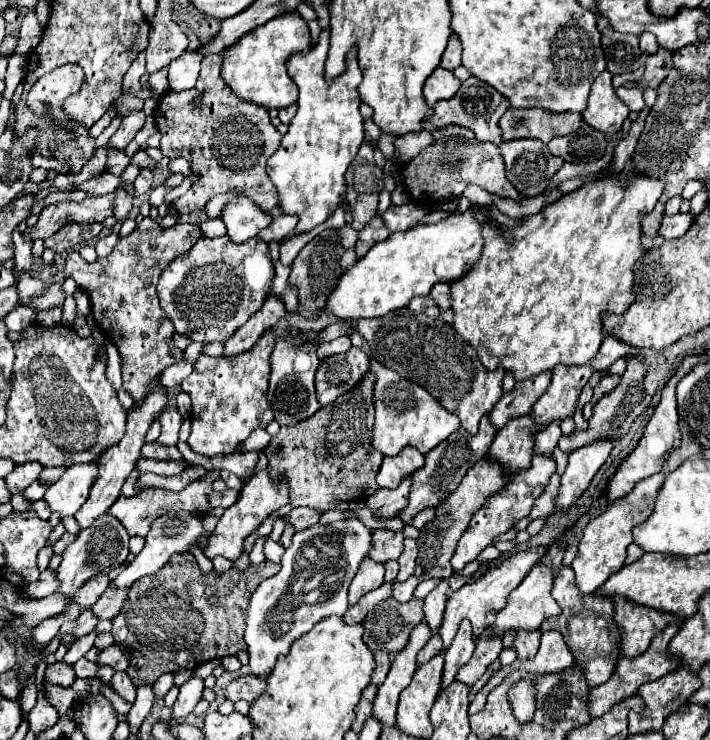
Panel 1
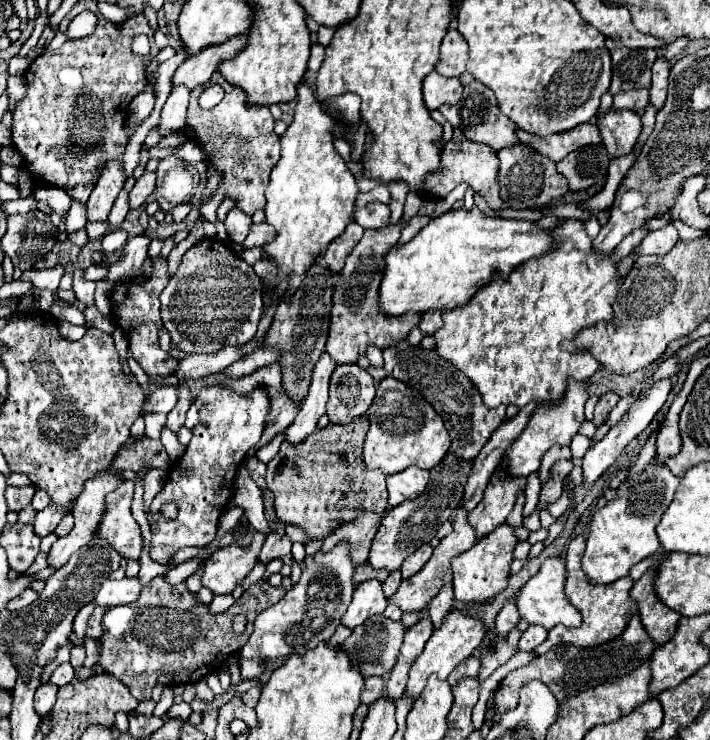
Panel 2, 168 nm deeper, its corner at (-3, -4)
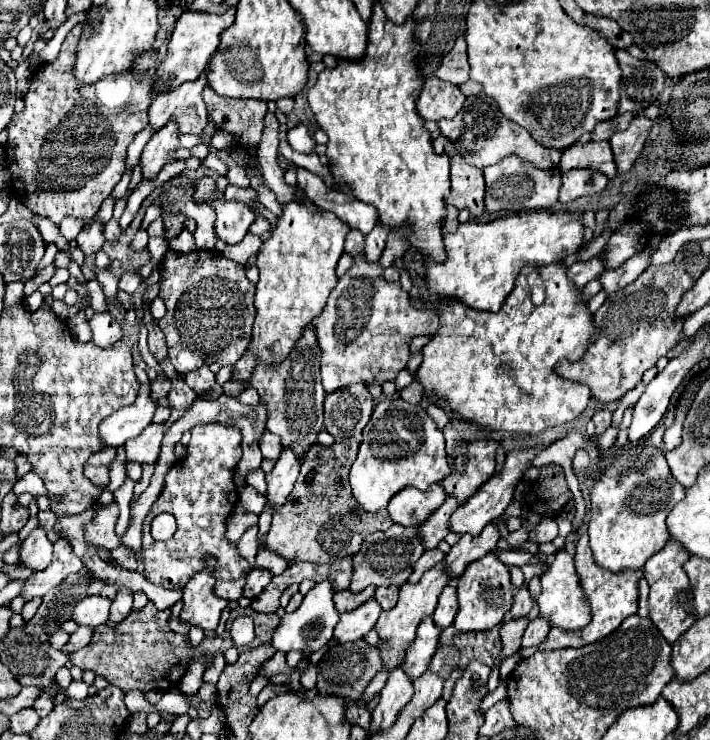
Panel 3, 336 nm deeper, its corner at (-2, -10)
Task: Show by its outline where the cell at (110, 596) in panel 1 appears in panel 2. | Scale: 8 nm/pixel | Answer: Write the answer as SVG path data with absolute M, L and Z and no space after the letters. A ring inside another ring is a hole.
M94 608L90 620L88 620L88 628L86 628L86 634L84 634L84 640L86 638L100 638L102 634L102 616L104 616L106 608Z

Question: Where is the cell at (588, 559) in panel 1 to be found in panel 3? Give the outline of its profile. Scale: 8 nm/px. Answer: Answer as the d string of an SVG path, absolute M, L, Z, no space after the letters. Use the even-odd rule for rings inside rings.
M639 446L635 450L627 450L623 458L631 458L631 464L627 466L627 460L621 460L621 466L613 464L603 472L601 480L593 484L591 488L591 512L589 512L589 544L593 550L593 558L597 566L609 570L609 572L623 572L623 570L641 570L649 556L659 552L667 540L669 532L665 526L665 518L671 512L671 508L685 496L685 490L679 486L679 482L671 476L669 466L665 462L665 456L655 446Z

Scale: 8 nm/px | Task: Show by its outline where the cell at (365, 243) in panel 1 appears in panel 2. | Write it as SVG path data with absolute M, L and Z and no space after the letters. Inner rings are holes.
M409 192L404 204L403 215L396 226L386 226L378 230L364 230L362 240L354 246L350 256L346 258L346 266L342 270L342 280L334 284L332 296L332 310L330 310L330 334L326 342L326 352L336 364L356 364L360 354L366 354L368 346L376 346L380 350L390 348L406 340L408 332L420 324L420 314L402 314L402 316L388 316L378 308L378 290L382 282L382 274L386 270L384 256L400 238L400 230L408 218L418 214L422 205L421 196Z

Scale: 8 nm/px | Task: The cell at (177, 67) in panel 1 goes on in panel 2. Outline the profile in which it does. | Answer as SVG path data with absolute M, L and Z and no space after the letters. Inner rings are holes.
M174 88L172 94L168 96L164 108L162 108L162 118L158 124L160 136L170 136L186 128L186 110L188 110L188 100L190 92L188 88Z

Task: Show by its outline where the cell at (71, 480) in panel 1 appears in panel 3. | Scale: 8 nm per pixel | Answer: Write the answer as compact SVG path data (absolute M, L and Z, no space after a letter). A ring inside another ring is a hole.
M35 528L21 546L21 560L25 566L33 570L43 570L51 564L53 544L49 542L43 528Z

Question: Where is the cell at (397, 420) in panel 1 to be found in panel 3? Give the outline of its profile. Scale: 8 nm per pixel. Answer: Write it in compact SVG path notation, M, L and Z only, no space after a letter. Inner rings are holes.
M401 396L381 400L369 424L363 430L357 460L351 466L351 488L357 502L375 512L385 508L389 498L405 486L427 490L433 482L441 482L449 474L445 456L445 438L433 418L421 408Z

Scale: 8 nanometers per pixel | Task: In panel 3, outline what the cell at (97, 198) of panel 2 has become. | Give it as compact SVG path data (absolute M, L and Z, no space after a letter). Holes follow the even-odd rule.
M99 220L91 222L89 226L85 226L79 236L77 236L77 246L85 252L85 254L95 254L101 250L105 242L105 236L103 236L103 224Z

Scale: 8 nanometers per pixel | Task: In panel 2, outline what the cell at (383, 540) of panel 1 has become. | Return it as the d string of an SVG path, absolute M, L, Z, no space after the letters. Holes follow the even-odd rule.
M362 564L354 570L354 576L352 576L352 584L358 586L360 582L366 582L366 580L378 580L378 582L384 582L388 578L386 572L374 572L368 564Z

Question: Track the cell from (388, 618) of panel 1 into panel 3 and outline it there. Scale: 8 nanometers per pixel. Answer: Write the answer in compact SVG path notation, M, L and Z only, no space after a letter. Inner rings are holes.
M363 638L349 644L337 644L325 652L317 666L317 690L321 694L337 694L343 698L359 698L373 676L381 670L381 654L377 654L377 646L367 644Z

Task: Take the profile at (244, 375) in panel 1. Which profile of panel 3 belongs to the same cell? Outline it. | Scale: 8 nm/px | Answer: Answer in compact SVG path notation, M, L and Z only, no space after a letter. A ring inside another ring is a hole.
M201 424L195 426L191 430L191 442L187 444L187 456L179 462L181 470L169 470L165 476L165 486L161 496L157 498L157 502L151 506L151 512L147 514L147 518L143 520L143 556L145 556L145 570L147 570L147 580L163 586L163 588L175 588L177 584L181 584L181 588L187 584L187 580L199 572L201 568L205 568L203 564L203 556L205 554L213 554L217 556L217 566L215 566L215 576L219 580L235 580L241 574L245 574L249 570L249 564L239 556L237 546L225 540L225 518L233 512L239 496L237 496L237 486L233 482L235 476L235 466L241 460L241 432L235 426L223 426L223 424ZM161 512L171 512L177 518L177 532L175 536L165 542L165 544L155 544L155 540L149 534L149 526L153 516L161 514Z

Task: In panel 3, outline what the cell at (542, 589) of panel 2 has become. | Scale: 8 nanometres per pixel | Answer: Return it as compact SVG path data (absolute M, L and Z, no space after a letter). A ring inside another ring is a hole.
M559 550L555 554L555 560L541 574L541 594L535 598L535 602L539 606L539 616L545 618L551 628L579 630L589 624L589 618L591 618L589 608L585 604L585 596L579 586L579 578L573 566L573 556L567 550Z

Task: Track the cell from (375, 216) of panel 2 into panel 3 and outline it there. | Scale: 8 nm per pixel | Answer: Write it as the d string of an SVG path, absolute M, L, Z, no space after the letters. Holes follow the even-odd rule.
M305 168L297 170L297 186L301 186L305 194L309 194L309 200L313 200L323 210L335 212L341 220L345 220L351 228L357 228L361 234L369 234L377 224L377 210L373 210L373 206L357 198L349 198L337 190L327 190L323 180Z

